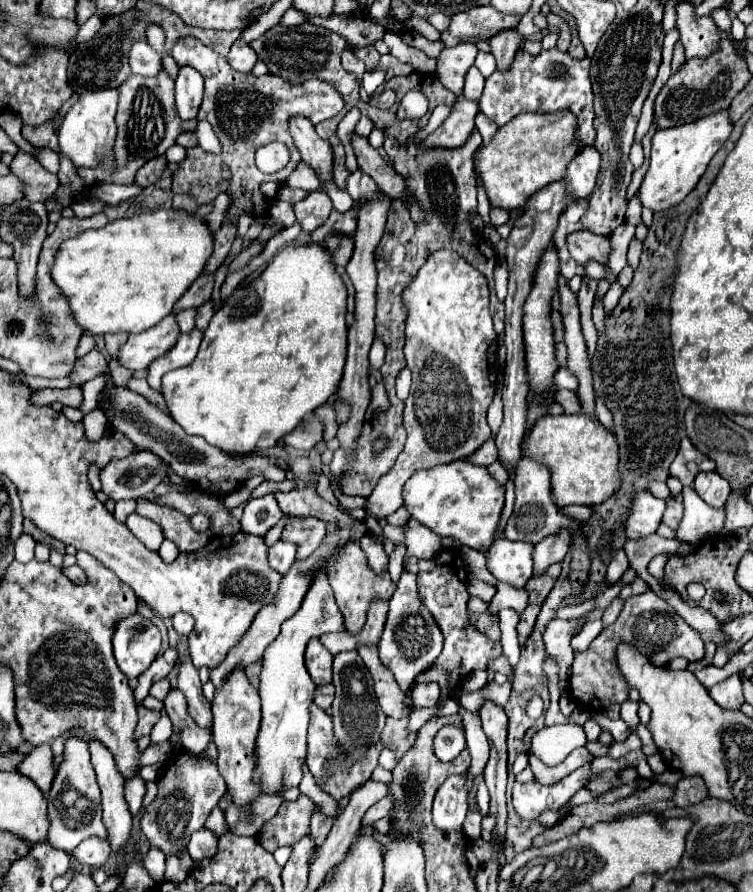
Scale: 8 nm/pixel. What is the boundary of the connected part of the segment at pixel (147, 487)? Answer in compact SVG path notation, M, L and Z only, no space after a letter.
M140 450L126 458L110 460L102 472L102 492L114 500L134 500L154 492L168 478L170 466L154 452Z

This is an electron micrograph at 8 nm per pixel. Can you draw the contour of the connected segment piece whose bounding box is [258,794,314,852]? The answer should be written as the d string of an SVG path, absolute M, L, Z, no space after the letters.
M300 794L296 802L284 802L276 818L268 820L262 826L258 834L258 842L268 852L274 852L280 846L298 842L302 836L310 832L306 830L306 824L310 824L312 814L314 814L314 802L306 794Z

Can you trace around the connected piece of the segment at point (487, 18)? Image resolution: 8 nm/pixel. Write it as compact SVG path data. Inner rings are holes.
M478 6L468 12L454 14L448 30L442 32L442 40L446 46L456 46L460 42L476 40L476 38L492 38L496 32L504 28L516 28L518 16L502 14L492 6Z

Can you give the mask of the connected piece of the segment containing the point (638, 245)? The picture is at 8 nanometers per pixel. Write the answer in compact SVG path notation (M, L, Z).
M634 238L634 240L630 242L630 248L628 248L628 262L630 262L632 268L636 268L638 258L640 258L640 252L642 252L642 242L640 242L638 238Z

